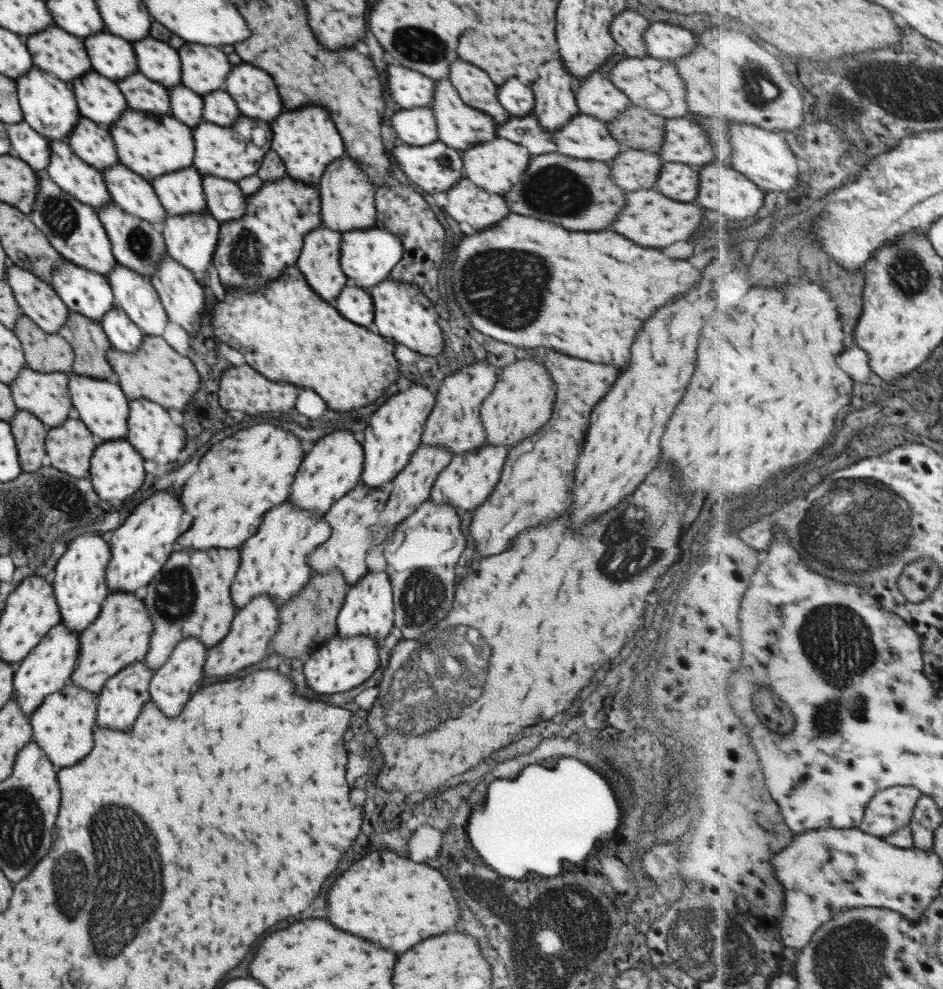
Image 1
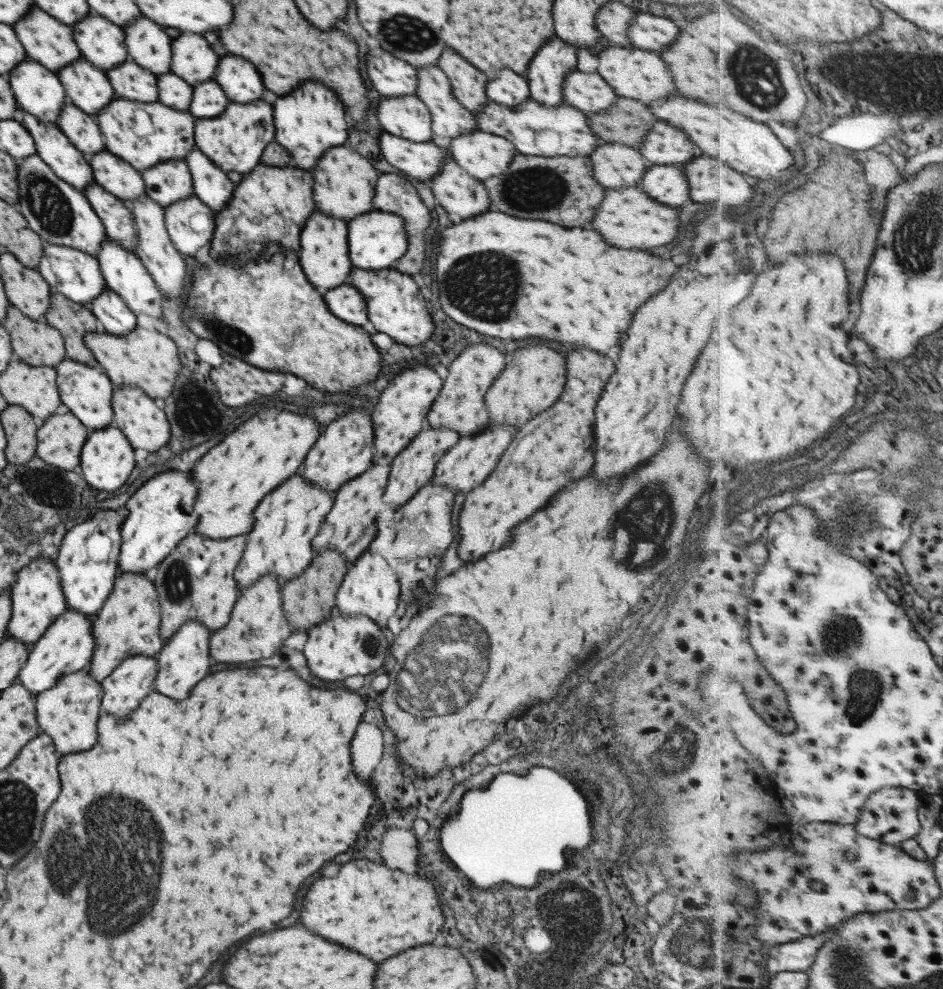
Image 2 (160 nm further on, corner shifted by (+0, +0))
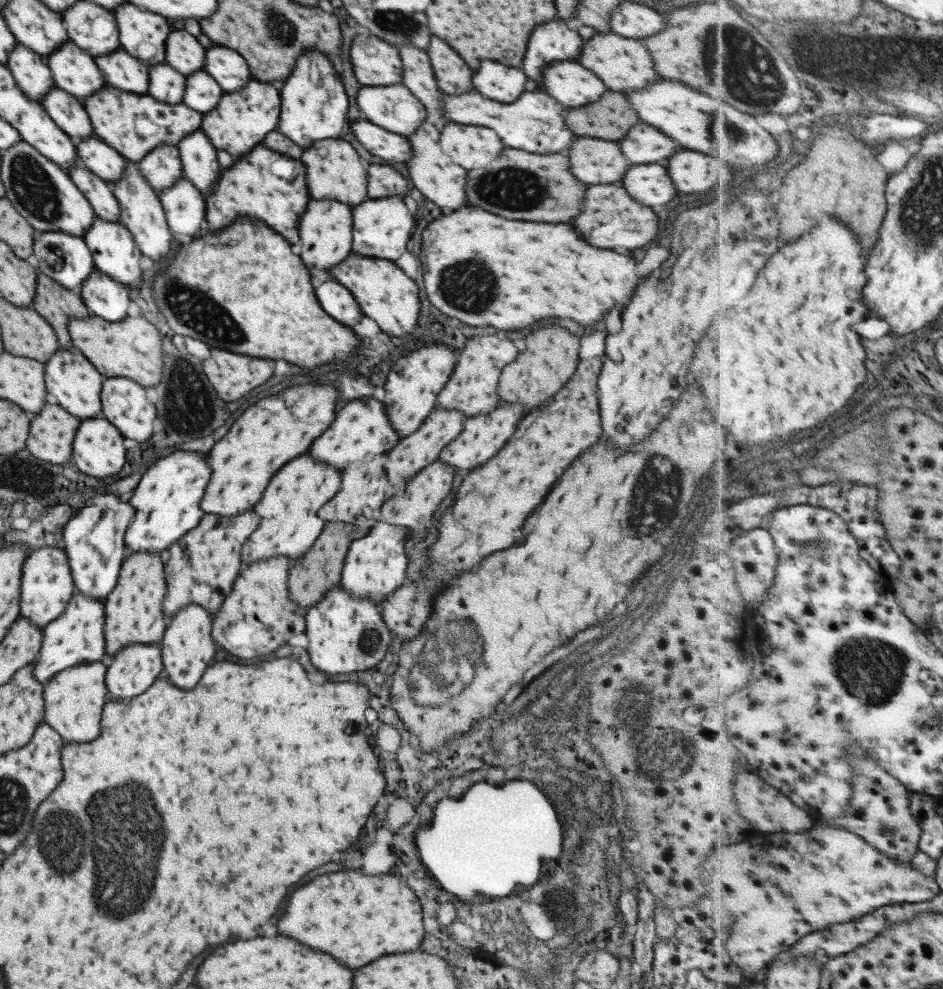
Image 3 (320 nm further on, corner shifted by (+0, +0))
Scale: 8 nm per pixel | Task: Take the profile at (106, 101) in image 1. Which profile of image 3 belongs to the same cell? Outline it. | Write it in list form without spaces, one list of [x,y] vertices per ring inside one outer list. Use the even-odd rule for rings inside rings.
[[[67,41],[45,58],[54,86],[67,91],[80,102],[105,85],[94,58]]]

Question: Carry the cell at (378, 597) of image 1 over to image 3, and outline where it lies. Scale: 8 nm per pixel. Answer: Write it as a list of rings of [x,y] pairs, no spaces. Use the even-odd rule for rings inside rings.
[[[376,522],[370,526],[365,536],[353,539],[342,564],[339,582],[341,588],[353,597],[368,598],[374,605],[394,593],[407,579],[407,558],[403,553],[403,544],[408,538],[406,532],[408,530],[404,526]]]

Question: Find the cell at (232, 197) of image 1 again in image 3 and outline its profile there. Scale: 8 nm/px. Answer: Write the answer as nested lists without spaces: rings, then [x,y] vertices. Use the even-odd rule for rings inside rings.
[[[201,129],[186,134],[176,144],[182,166],[182,177],[186,178],[203,195],[218,181],[221,168],[217,165],[215,148]]]

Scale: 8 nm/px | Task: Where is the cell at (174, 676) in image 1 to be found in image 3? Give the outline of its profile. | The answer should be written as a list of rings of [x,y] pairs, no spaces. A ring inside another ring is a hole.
[[[191,603],[182,606],[173,616],[167,619],[166,629],[159,642],[161,660],[163,663],[163,676],[175,684],[177,688],[193,688],[207,668],[209,660],[216,652],[214,640],[211,638],[211,615],[199,605]]]

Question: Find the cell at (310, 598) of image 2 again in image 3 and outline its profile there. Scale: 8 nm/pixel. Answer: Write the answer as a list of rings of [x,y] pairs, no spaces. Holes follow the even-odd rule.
[[[325,522],[320,535],[315,538],[310,548],[301,557],[291,561],[286,582],[287,592],[297,606],[309,608],[339,584],[342,564],[352,541],[351,533],[352,526],[345,522]]]

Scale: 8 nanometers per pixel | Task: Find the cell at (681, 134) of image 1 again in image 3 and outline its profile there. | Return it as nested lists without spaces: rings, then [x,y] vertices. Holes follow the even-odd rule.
[[[635,124],[619,142],[623,156],[631,164],[649,164],[649,162],[663,162],[669,154],[677,150],[677,146],[661,134],[659,130],[647,124]]]

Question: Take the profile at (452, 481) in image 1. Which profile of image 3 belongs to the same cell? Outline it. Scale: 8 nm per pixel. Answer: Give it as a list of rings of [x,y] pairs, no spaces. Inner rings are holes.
[[[498,401],[491,412],[476,414],[474,417],[463,419],[461,432],[441,449],[437,460],[447,464],[447,466],[451,464],[457,470],[469,470],[469,468],[475,468],[475,466],[483,464],[507,442],[507,438],[513,434],[515,426],[517,426],[521,414],[523,414],[523,408],[519,404],[507,404]]]

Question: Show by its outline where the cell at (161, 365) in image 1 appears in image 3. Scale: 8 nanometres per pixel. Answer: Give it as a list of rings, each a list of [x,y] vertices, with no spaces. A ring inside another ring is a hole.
[[[89,314],[86,319],[67,321],[66,329],[73,348],[79,351],[104,377],[125,377],[143,388],[159,382],[161,343],[155,324],[141,317],[125,315],[119,322],[107,322]]]

